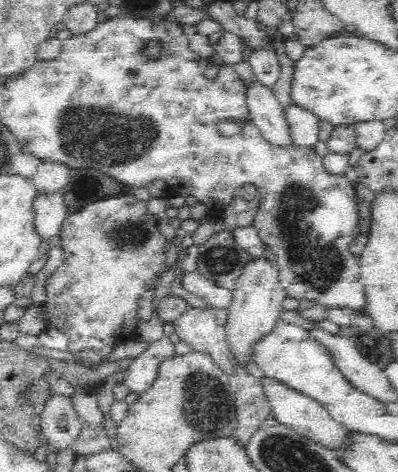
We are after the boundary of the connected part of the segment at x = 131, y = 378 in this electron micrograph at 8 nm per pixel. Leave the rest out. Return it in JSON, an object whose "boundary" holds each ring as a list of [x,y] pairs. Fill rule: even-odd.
{"boundary":[[[164,336],[160,341],[151,343],[142,355],[132,359],[123,383],[133,393],[145,393],[155,383],[159,367],[175,355],[175,347],[170,337]]]}

